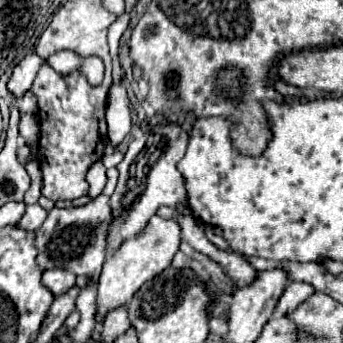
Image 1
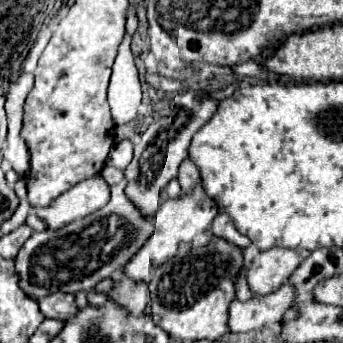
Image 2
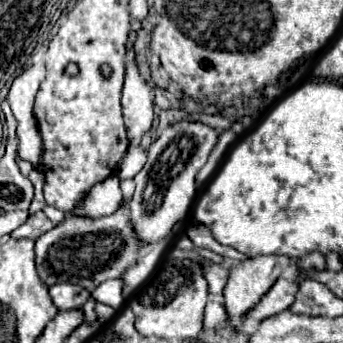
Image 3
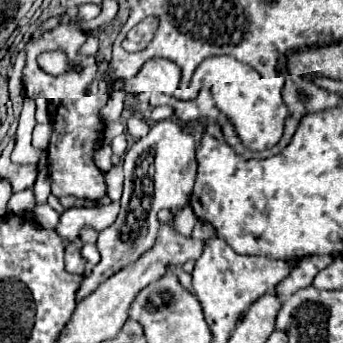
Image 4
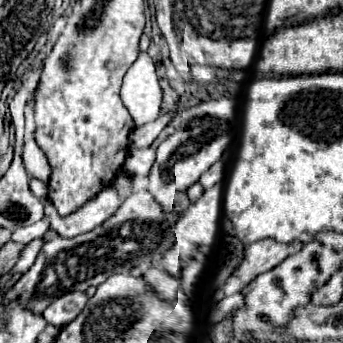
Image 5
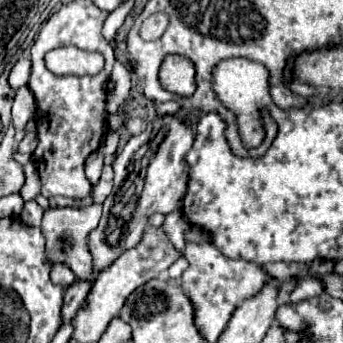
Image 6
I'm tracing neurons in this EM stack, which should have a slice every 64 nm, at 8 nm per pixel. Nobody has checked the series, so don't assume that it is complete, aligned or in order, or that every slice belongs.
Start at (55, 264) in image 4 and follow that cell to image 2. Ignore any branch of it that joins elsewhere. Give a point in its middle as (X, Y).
(2, 319)

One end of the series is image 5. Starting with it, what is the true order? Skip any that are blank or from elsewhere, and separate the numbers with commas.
5, 2, 3, 1, 6, 4

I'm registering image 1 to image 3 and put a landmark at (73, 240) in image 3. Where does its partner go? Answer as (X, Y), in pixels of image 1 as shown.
(66, 229)

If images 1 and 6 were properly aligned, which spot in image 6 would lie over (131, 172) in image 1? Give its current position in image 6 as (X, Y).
(133, 170)

